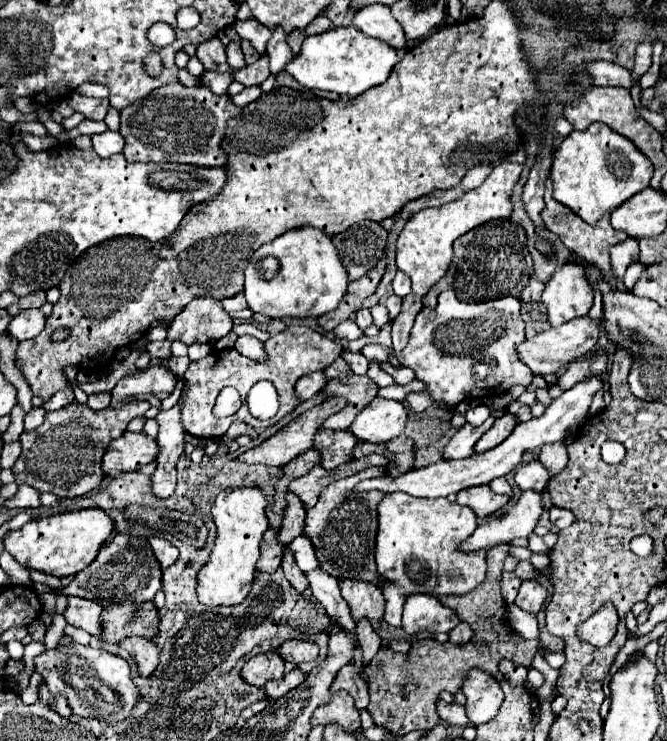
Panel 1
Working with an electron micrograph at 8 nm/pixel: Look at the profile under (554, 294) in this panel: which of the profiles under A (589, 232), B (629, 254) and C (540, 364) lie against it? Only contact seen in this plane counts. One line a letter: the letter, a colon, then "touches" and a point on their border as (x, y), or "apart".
A: touches (580, 261)
B: apart
C: touches (568, 320)

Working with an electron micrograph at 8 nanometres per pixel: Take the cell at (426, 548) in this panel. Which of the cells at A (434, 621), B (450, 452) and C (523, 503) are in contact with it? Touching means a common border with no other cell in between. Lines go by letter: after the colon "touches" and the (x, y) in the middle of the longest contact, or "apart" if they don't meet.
A: touches (410, 596)
B: apart
C: touches (467, 538)

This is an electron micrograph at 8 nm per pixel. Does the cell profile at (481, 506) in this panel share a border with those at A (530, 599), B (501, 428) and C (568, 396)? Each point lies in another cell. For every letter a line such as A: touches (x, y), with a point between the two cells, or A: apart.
A: apart
B: apart
C: touches (472, 486)

